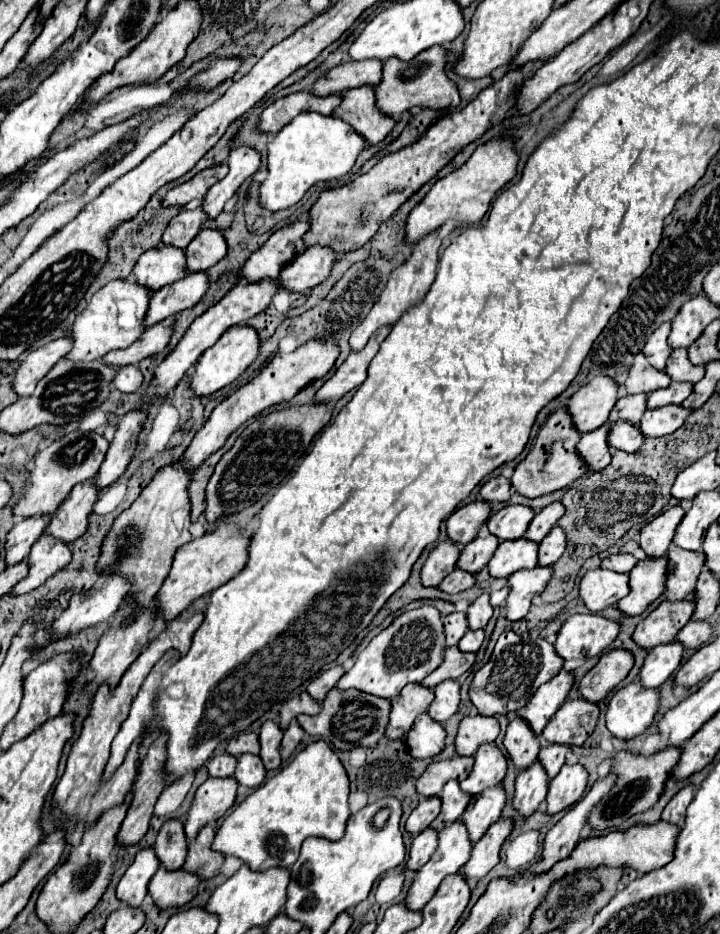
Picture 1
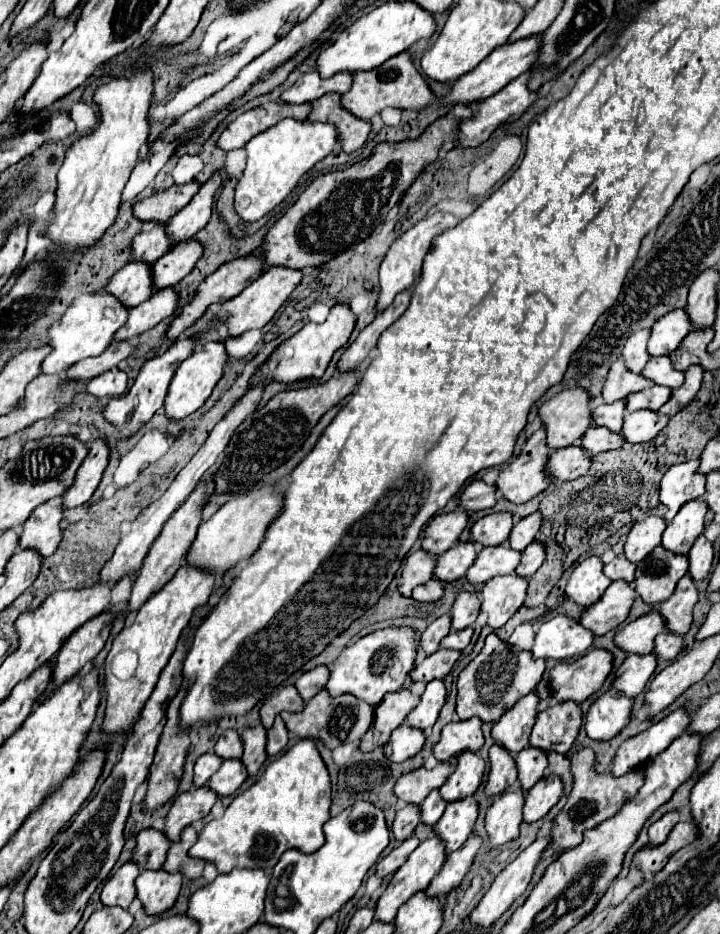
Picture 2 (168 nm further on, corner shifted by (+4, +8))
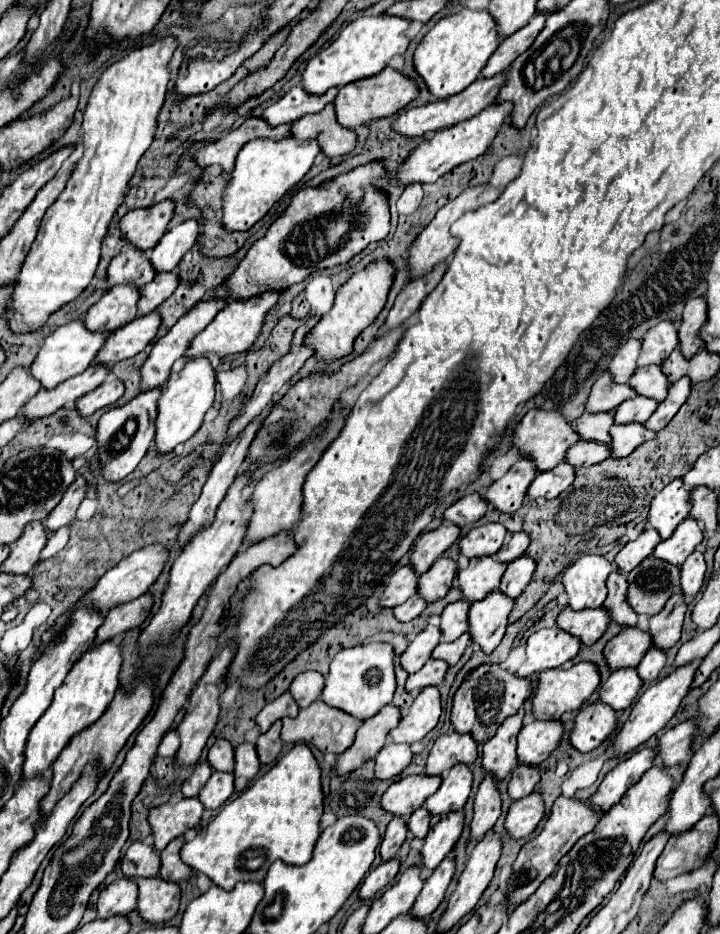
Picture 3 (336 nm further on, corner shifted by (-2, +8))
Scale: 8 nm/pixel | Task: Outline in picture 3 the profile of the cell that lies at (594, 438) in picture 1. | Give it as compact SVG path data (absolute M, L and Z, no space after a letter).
M562 462L556 468L552 468L550 472L536 474L530 488L526 490L526 498L528 500L538 500L538 498L552 500L560 492L564 492L572 482L574 482L574 468L570 468L570 464L566 464L566 462Z

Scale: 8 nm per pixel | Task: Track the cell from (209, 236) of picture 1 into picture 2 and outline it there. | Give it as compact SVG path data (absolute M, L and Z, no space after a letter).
M188 238L172 252L156 260L154 270L156 270L156 290L166 288L166 286L176 286L194 266L196 262L204 256L204 246L196 238Z

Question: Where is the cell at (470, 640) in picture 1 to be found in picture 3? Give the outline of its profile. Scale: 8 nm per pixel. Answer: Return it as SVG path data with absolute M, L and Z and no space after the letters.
M462 634L458 640L454 640L454 642L440 642L436 648L434 648L434 652L432 652L432 658L436 658L436 660L444 660L444 662L448 662L448 666L454 666L458 660L460 660L460 656L462 656L462 652L464 652L464 648L470 644L470 636L466 636L466 634Z

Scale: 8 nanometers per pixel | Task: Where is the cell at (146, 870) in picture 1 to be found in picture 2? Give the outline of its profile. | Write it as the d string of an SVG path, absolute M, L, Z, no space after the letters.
M134 860L126 862L124 866L118 868L118 872L104 884L100 900L106 906L122 906L128 908L130 902L136 898L136 886L134 880L140 874L140 868L136 866Z

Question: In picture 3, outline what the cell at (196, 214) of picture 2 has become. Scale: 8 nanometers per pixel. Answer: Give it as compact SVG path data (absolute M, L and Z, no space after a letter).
M186 220L182 224L174 224L160 242L148 252L154 272L172 272L180 258L196 244L198 238L198 222Z

